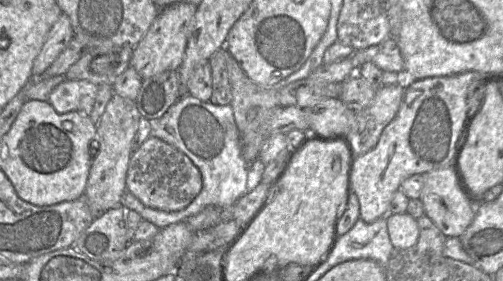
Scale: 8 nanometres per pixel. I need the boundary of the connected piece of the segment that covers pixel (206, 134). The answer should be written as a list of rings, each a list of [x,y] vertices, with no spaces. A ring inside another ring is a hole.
[[[187,94],[179,98],[178,101],[173,104],[161,118],[150,121],[152,127],[151,135],[161,139],[186,154],[198,167],[203,183],[202,189],[195,199],[186,208],[179,211],[163,211],[150,208],[144,205],[132,193],[125,192],[120,202],[120,206],[124,207],[126,210],[136,211],[143,220],[153,223],[160,230],[174,223],[184,222],[187,218],[198,214],[208,206],[217,206],[221,209],[231,207],[240,197],[255,189],[261,182],[266,164],[260,159],[248,164],[243,158],[241,149],[241,134],[237,128],[231,105],[215,105],[210,101],[203,102]]]

